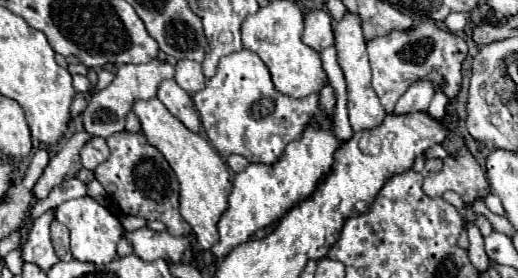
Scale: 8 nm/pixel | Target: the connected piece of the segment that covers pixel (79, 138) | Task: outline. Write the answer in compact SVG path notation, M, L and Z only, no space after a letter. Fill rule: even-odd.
M80 130L70 140L64 142L60 152L48 162L48 166L44 168L40 180L34 186L34 194L36 194L38 200L46 198L48 192L52 190L52 186L62 184L66 178L72 178L82 170L78 154L80 154L82 146L90 140L92 140L92 134L88 134L86 130Z

